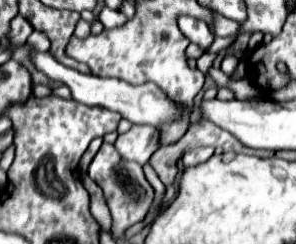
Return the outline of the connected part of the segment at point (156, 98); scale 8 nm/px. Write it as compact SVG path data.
M29 49L29 53L31 53L33 63L37 65L37 69L41 69L53 81L65 83L71 89L73 99L79 101L79 103L107 107L111 111L121 113L121 117L129 119L131 123L165 125L165 123L173 123L175 117L179 117L179 109L177 109L179 105L169 101L169 97L165 93L161 93L161 89L157 85L151 85L151 83L131 85L127 81L119 81L119 79L113 79L113 77L97 77L97 75L89 75L89 73L79 73L75 69L69 69L69 67L61 65L51 53L37 53L33 49Z

